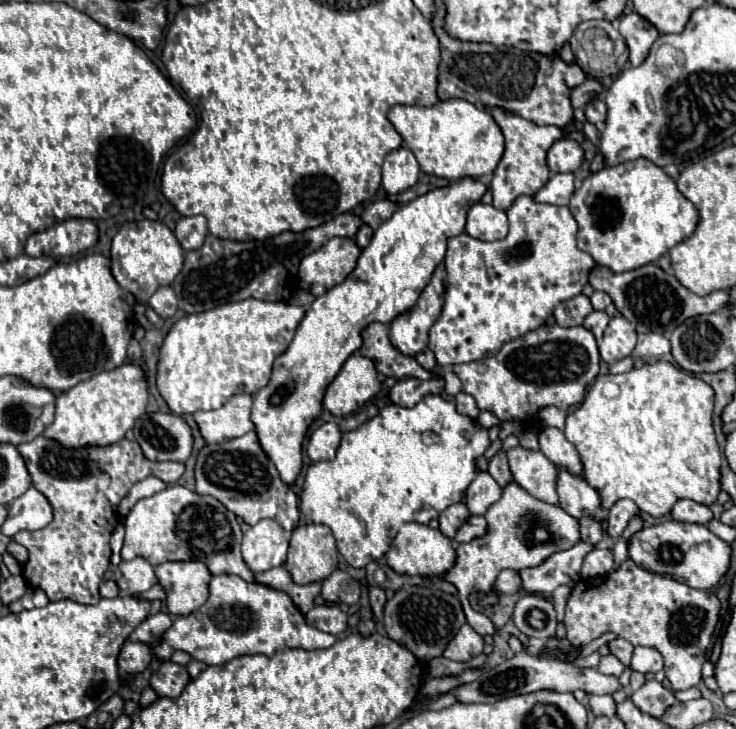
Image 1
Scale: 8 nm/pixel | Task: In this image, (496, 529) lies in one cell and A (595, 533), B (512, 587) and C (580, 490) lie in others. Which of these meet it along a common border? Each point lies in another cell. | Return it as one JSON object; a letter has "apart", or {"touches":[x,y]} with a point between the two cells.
{"A":{"touches":[580,528]},"B":{"touches":[499,573]},"C":{"touches":[567,511]}}

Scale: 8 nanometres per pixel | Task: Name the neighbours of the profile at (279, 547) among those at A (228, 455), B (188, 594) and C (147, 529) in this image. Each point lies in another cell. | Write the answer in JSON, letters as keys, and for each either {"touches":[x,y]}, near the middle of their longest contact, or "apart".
{"A":{"touches":[269,519]},"B":"apart","C":{"touches":[242,557]}}

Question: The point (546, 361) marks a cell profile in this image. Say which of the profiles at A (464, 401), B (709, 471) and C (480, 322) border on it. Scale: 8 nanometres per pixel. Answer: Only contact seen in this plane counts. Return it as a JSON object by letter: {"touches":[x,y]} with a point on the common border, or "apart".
{"A":{"touches":[473,399]},"B":{"touches":[589,386]},"C":{"touches":[501,346]}}

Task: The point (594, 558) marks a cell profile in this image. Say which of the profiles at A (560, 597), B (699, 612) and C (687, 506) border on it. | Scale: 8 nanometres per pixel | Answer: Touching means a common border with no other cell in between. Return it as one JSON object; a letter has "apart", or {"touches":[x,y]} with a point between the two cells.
{"A":"apart","B":{"touches":[597,576]},"C":"apart"}

